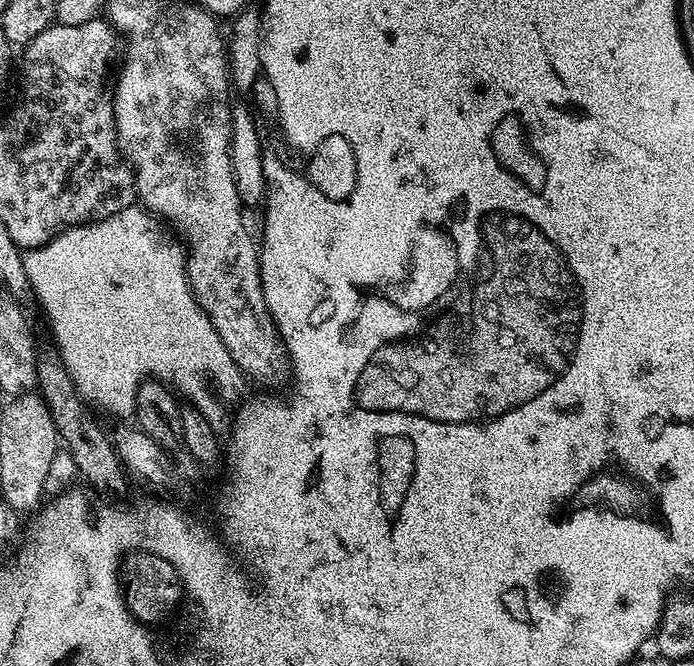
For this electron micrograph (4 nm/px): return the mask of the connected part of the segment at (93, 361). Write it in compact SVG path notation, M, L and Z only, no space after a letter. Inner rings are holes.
M140 206L123 208L113 216L93 220L90 224L81 224L78 228L67 228L41 248L27 249L23 253L23 257L30 292L40 299L40 304L44 307L49 322L52 323L52 336L56 339L55 351L60 353L62 362L72 379L72 384L76 387L76 393L82 401L89 405L97 404L102 411L109 412L112 416L131 417L136 411L138 386L149 378L160 381L163 376L172 376L172 380L176 380L176 386L184 384L184 388L188 388L188 392L196 392L196 388L208 388L208 368L212 368L212 348L220 348L222 342L218 338L210 318L194 298L192 288L188 284L185 245L151 212Z

